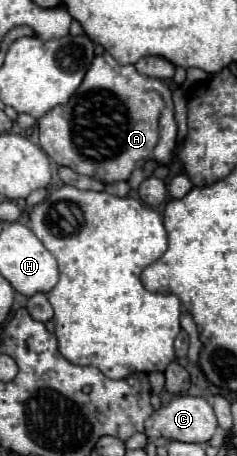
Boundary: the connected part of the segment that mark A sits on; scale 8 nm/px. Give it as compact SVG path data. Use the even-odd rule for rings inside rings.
M109 52L93 60L77 94L65 106L55 106L39 118L41 148L57 164L105 184L129 180L131 172L147 160L171 164L175 138L177 122L169 86L159 78L139 78L133 64L117 64Z

